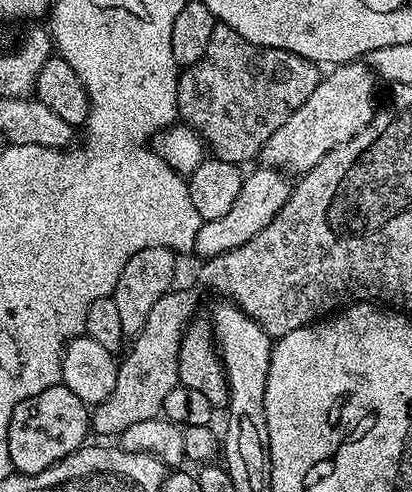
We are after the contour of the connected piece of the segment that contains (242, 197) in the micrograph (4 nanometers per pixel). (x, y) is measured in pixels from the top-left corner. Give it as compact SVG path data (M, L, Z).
M257 168L243 176L240 195L236 195L236 203L232 203L232 211L228 211L228 215L223 215L221 219L203 221L193 247L193 252L199 253L199 258L209 259L224 255L248 243L248 239L252 239L252 235L260 235L260 231L264 231L264 227L268 227L268 223L276 219L280 207L284 207L292 188L287 174L277 169Z

